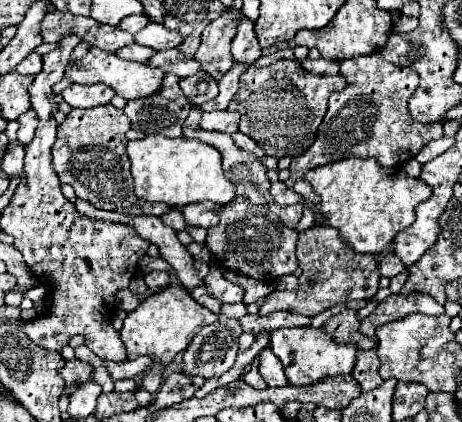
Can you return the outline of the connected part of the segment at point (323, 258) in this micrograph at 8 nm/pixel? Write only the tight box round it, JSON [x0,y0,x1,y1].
[259,225,379,315]

